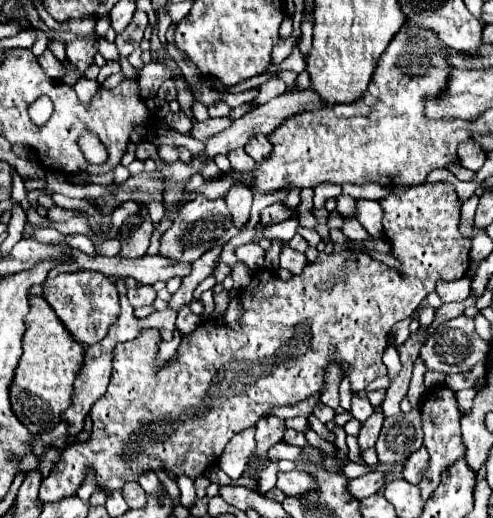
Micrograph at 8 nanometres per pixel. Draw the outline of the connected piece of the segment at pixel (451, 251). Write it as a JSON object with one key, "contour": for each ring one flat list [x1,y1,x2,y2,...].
{"contour":[[434,182,434,184,412,186,412,188,408,188,406,194,402,194,402,198,390,194,390,196,382,198,378,204,380,204,382,210,384,210,386,238,388,238,390,244,392,244,390,256,400,262,400,270,398,270,398,268,390,268,390,266,386,266,386,264,380,262,380,260,372,260,370,254,364,254,364,252,360,252,360,250,358,250,358,252,346,250,346,252,320,254,316,262,306,264,304,270,302,270,302,274,294,274,290,280,282,280,282,278,278,278,276,272,270,272,270,270,266,270,266,268,256,270,256,272,252,272,252,282,250,282,246,288,242,288,242,290,238,292,238,296,236,296,240,308,242,308,242,316,238,318,238,322,242,324,242,328,240,328,240,330,232,330,232,328,224,324,219,325,211,321,201,322,200,326,198,326,192,334,188,334,188,336,182,338,182,344,180,344,180,348,178,348,180,358,178,358,176,362,164,364,164,368,162,368,160,372,156,372,156,374,154,374,154,360,156,360,158,344,162,342,158,330,154,330,154,328,142,330,134,340,118,344,118,346,114,348,114,358,112,358,112,366,114,366,114,368,112,368,110,386,108,386,104,398,96,400,94,406,92,406,92,410,90,410,90,416,92,416,92,438,90,438,88,442,84,442,84,444,72,444,72,446,68,446,68,448,62,452,62,456,60,456,56,468,52,470,52,474,50,474,50,476,42,482,42,486,40,486,40,502,56,502,56,500,66,498,68,494,76,494,78,488,80,488,80,484,82,484,82,480,84,480,84,476,88,474,90,468,94,468,94,472,96,472,98,486,102,486,102,488,108,490,108,492,120,490,126,482,136,480,140,474,144,474,144,472,148,472,148,470,162,470,162,466,166,466,166,468,168,468,170,472,174,472,176,476,186,474,186,476,190,476,190,478,196,478,196,476,204,474,206,468,210,468,210,466,220,458,224,446,230,442,230,438,232,438,234,434,242,432,242,430,248,428,248,426,254,426,260,418,268,416,268,412,270,412,274,406,294,406,294,404,298,404,300,400,306,400,306,398,310,398,310,396,314,396,314,394,320,394,320,392,324,390,324,374,326,374,326,366,328,366,328,364,338,364,338,366,342,368,344,376,350,378,350,388,352,388,352,392,364,390,372,380,376,380,376,378,380,378,380,376,386,376,386,366,382,364,382,354,384,354,384,350,386,350,386,346,388,346,388,332,390,332,390,328,392,328,396,322,400,322,400,320,412,316,412,314,418,310,418,306,422,304,422,300,424,300,430,292,434,292,438,280,458,280,458,278,462,278,462,276,468,272,468,266,470,266,470,262,468,262,468,252,470,252,470,248,472,248,472,238,462,236,460,230,458,230,458,226,460,226,460,208,462,208,462,202,460,202,460,198,458,198,454,186,448,184,448,182]]}

